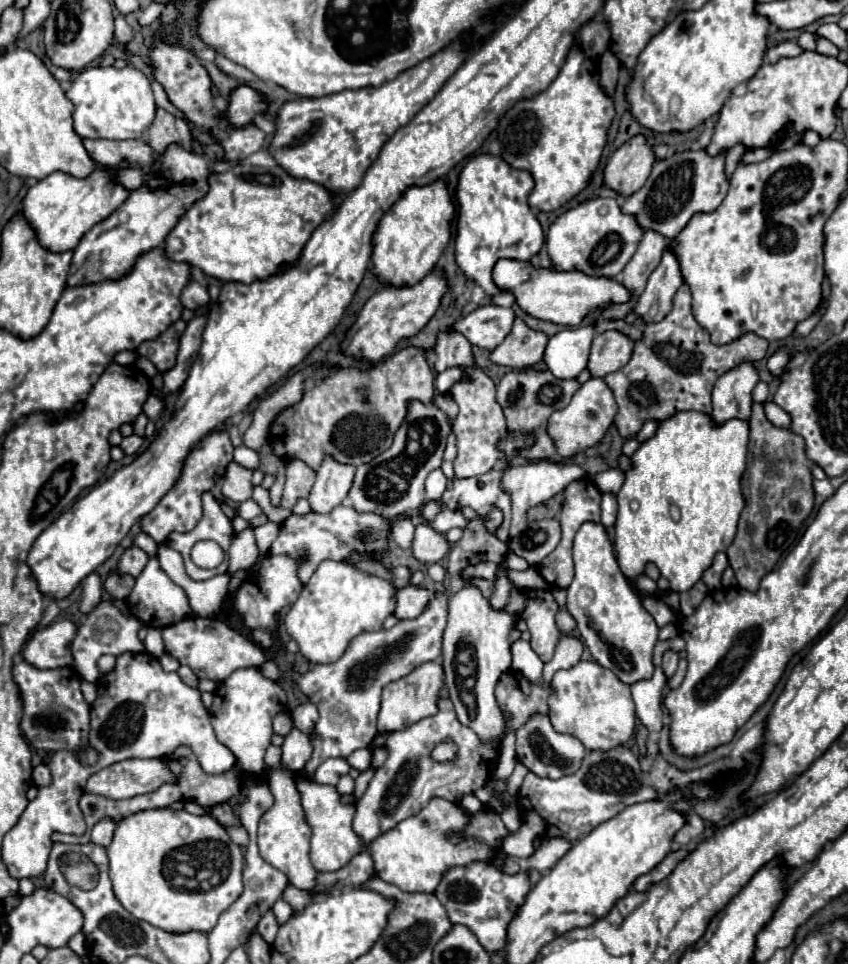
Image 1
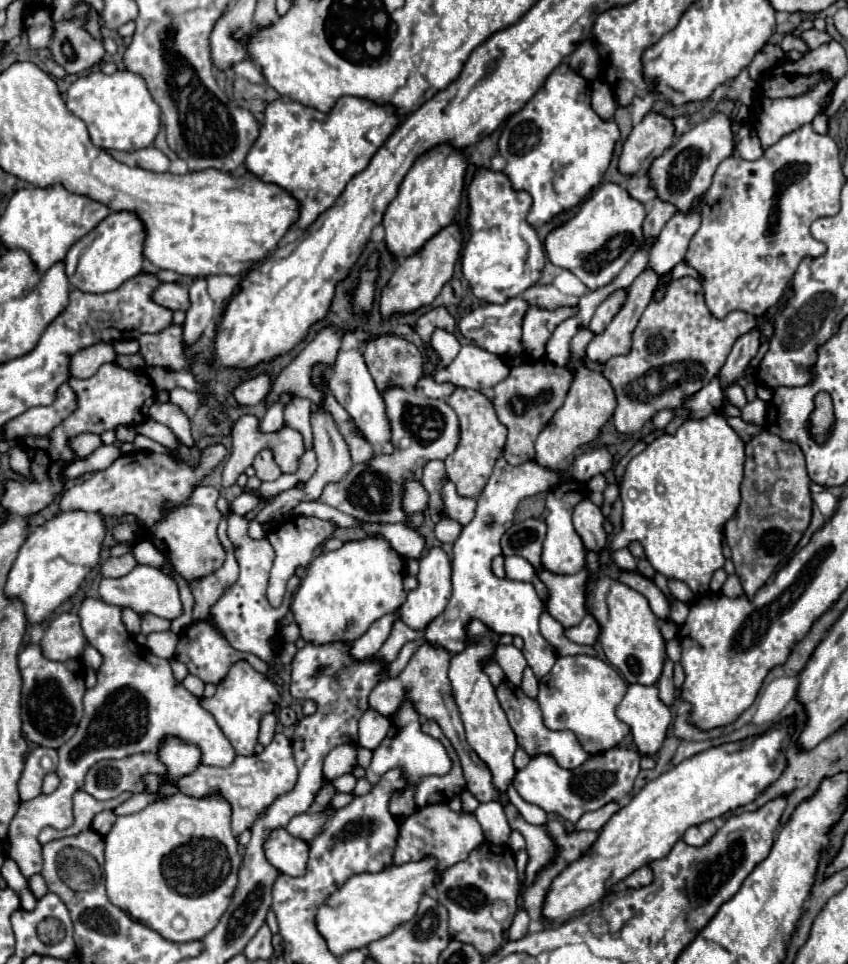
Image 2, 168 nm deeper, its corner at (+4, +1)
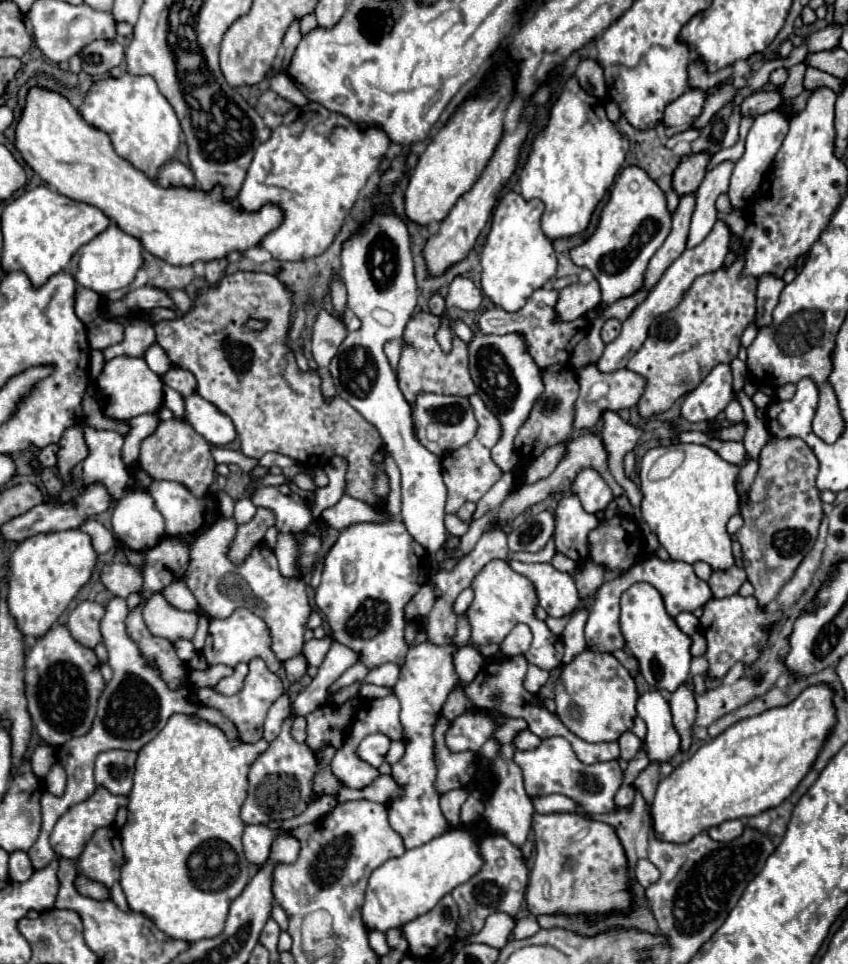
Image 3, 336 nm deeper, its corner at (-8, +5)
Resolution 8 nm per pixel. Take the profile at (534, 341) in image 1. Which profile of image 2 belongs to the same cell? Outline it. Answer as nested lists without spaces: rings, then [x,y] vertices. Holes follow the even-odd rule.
[[[530,307],[522,321],[522,349],[530,359],[538,361],[544,357],[546,341],[554,333],[554,329],[568,317],[576,313],[576,307],[562,307],[556,311],[544,311],[538,307]]]

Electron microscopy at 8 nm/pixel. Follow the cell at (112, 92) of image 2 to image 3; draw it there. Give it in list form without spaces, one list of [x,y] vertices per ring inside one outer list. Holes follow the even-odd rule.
[[[122,75],[122,77],[108,77],[96,81],[84,97],[84,105],[80,109],[86,123],[92,127],[108,133],[116,153],[132,163],[136,169],[146,173],[152,181],[162,165],[176,159],[180,147],[180,121],[166,101],[166,97],[158,91],[158,85],[152,77],[142,75]]]

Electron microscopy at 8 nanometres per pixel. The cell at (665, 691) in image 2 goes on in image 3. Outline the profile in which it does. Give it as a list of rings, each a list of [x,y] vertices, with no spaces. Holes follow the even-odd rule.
[[[680,685],[672,697],[670,697],[670,709],[674,717],[674,727],[678,729],[678,735],[682,737],[680,751],[688,751],[692,745],[692,725],[696,719],[696,701],[694,693],[688,689],[688,685]]]

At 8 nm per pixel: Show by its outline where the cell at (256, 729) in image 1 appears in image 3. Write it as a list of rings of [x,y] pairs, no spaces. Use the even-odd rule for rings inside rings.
[[[252,659],[250,661],[250,673],[246,677],[246,683],[244,683],[244,689],[236,695],[220,695],[216,693],[214,689],[210,687],[202,687],[202,689],[196,689],[196,697],[202,705],[206,707],[214,707],[218,709],[224,717],[228,717],[234,727],[238,729],[238,735],[242,741],[246,743],[254,743],[258,739],[262,739],[262,725],[264,725],[264,719],[266,719],[266,713],[270,709],[270,705],[284,693],[284,685],[282,681],[266,667],[266,663],[262,659]]]

